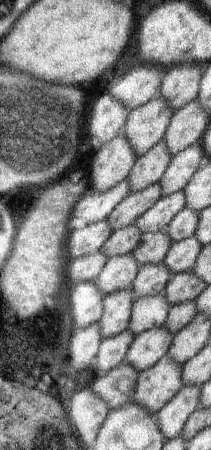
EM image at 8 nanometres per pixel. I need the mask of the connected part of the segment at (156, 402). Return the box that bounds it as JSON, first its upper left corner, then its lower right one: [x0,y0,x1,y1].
[133,353,183,415]

